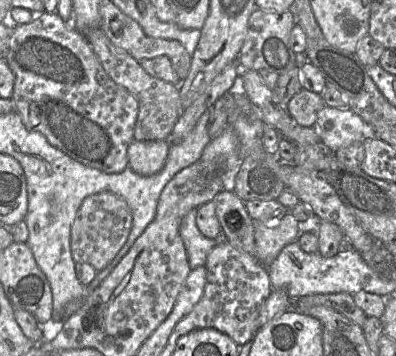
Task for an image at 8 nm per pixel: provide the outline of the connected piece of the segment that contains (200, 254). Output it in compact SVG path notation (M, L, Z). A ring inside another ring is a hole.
M197 209L190 210L182 219L179 233L184 243L191 269L205 266L208 253L216 245L216 239L205 237L196 225Z

